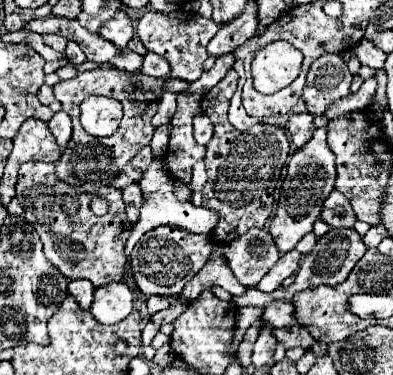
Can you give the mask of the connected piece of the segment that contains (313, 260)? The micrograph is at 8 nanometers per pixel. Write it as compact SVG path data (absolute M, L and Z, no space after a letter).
M332 228L326 236L322 236L318 240L318 244L314 246L312 254L308 254L308 256L302 258L300 272L298 272L298 276L296 276L296 280L294 280L292 286L278 288L272 294L260 292L256 288L248 288L242 296L232 298L232 300L234 300L236 306L260 306L260 308L264 308L270 300L292 300L292 296L296 292L302 292L302 290L308 290L308 288L320 286L320 284L324 284L324 286L336 286L336 284L340 284L340 282L346 280L346 276L356 266L356 262L364 256L364 252L366 252L366 244L362 242L360 234L354 228L348 228L348 230L346 228Z

